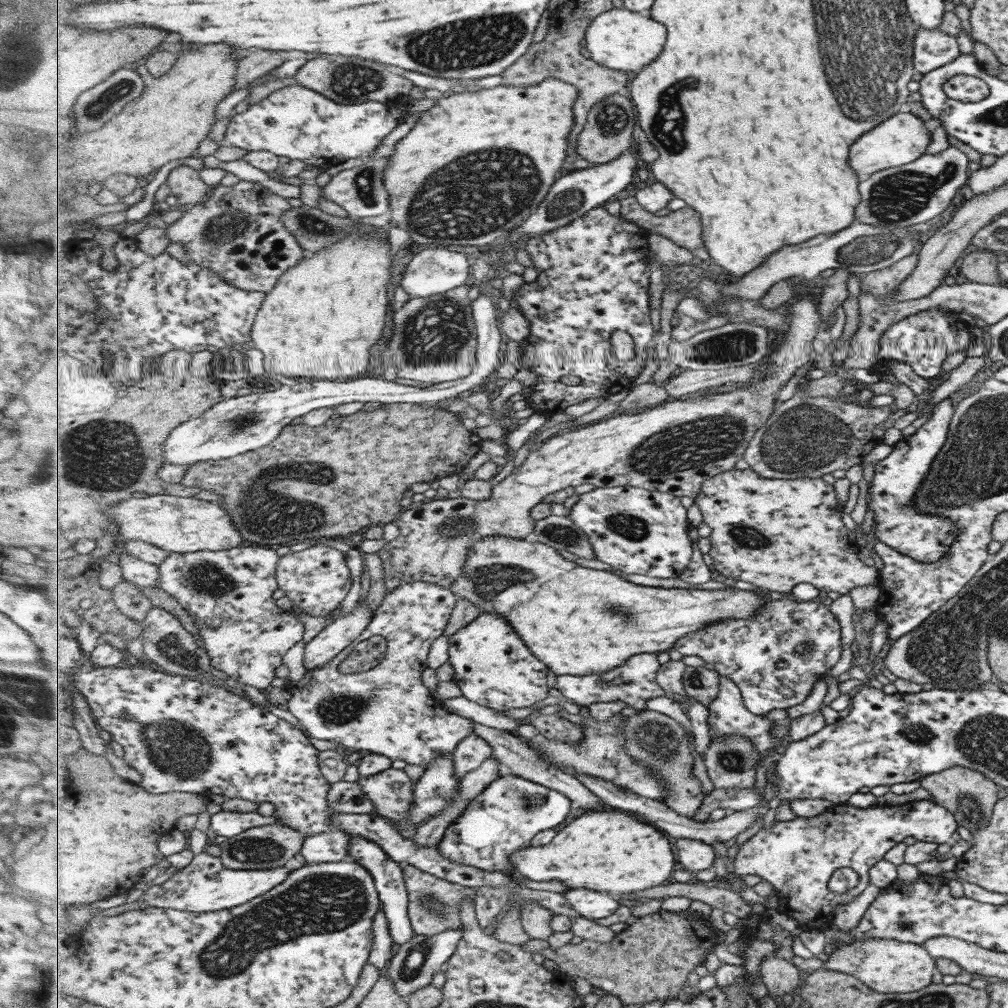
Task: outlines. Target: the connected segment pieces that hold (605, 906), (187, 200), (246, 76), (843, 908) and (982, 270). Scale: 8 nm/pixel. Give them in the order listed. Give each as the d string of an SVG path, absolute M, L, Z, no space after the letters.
M569 889L563 894L568 901L587 919L607 918L621 906L609 894L585 889Z
M181 165L169 176L169 184L173 194L179 198L179 204L197 205L204 202L211 194L211 186L205 184L199 176L199 171L189 166Z
M261 50L261 52L253 52L238 61L238 84L235 85L234 92L241 87L245 88L258 78L265 77L269 72L279 68L289 58L294 57L295 52L284 52L276 54L269 50Z
M869 885L848 903L836 906L832 914L833 921L831 923L833 926L841 932L848 933L848 930L851 930L860 921L861 915L879 891L879 888Z
M968 249L960 258L960 278L979 284L1003 285L996 273L998 253L995 251Z

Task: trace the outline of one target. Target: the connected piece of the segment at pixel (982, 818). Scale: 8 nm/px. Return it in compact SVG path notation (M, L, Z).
M952 766L943 769L942 774L929 774L919 780L921 788L929 793L932 803L941 806L953 815L957 826L963 826L972 830L981 829L987 825L993 806L997 801L997 784L985 778L982 774L964 768L963 766Z

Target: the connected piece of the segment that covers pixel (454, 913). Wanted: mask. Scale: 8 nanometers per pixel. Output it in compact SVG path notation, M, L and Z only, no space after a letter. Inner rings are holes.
M412 865L405 866L404 874L407 890L410 894L410 919L417 935L435 936L446 930L462 926L462 900L464 898L475 900L477 887L467 887L448 882Z

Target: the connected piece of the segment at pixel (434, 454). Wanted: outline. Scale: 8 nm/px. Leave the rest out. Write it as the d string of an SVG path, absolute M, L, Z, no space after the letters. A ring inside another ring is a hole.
M402 403L383 406L383 408L373 409L371 411L361 410L352 415L334 416L325 424L315 427L306 425L304 422L299 424L293 422L291 425L286 426L273 442L261 447L259 450L255 449L231 458L205 461L190 466L187 473L185 473L182 484L185 487L197 487L219 495L217 502L230 514L238 533L245 538L242 542L243 546L260 545L269 547L273 546L273 544L283 546L297 541L309 540L309 538L325 540L335 538L335 536L345 536L345 534L360 534L364 530L367 530L368 526L373 526L373 524L385 526L386 524L395 522L403 514L402 507L397 506L397 503L403 500L403 492L411 488L411 484L415 484L415 482L429 483L433 482L433 480L445 478L446 476L458 475L471 462L471 458L479 454L481 442L482 439L475 432L467 430L463 426L461 419L455 413L451 413L440 407L423 407L421 405L413 405L412 403Z

